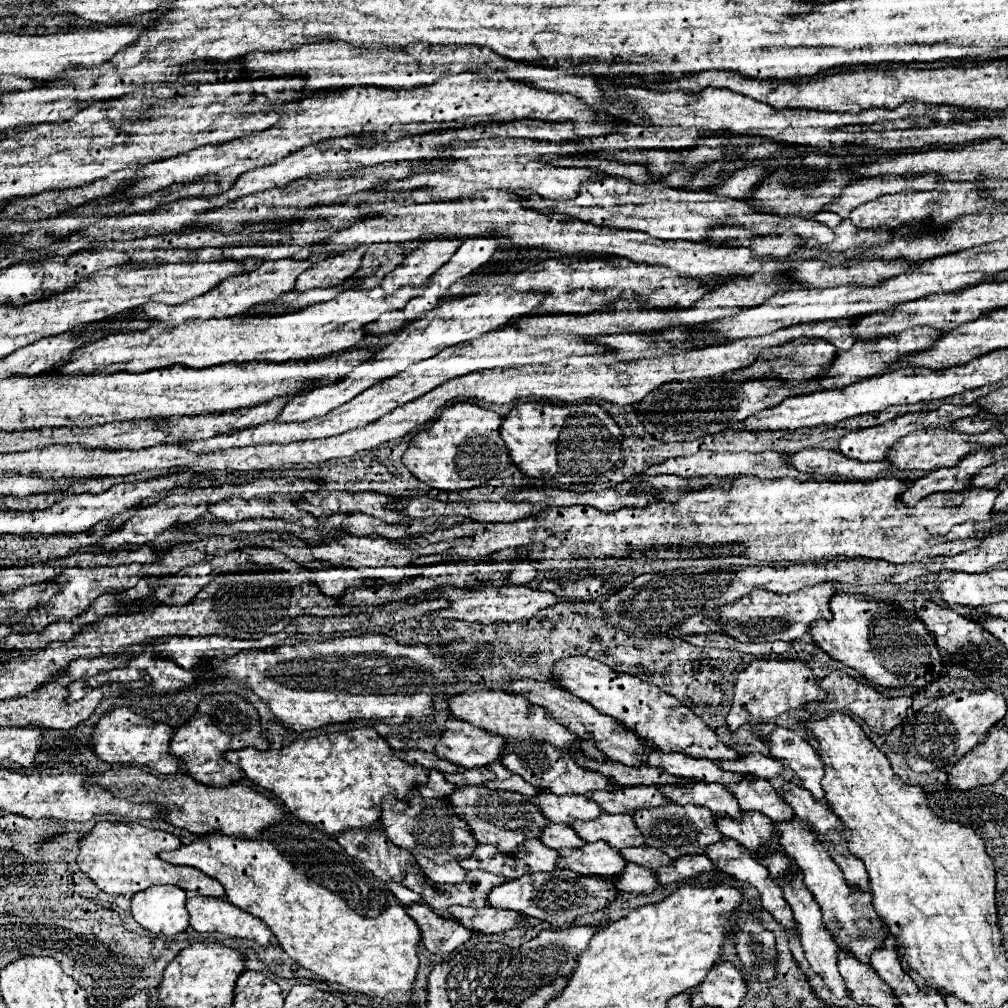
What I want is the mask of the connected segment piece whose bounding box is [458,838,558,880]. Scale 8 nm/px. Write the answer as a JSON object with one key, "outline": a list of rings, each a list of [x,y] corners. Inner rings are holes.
{"outline":[[[530,838],[524,840],[524,844],[510,854],[500,852],[490,844],[476,844],[472,854],[458,858],[458,862],[464,870],[484,870],[490,874],[504,876],[506,880],[514,880],[532,872],[556,870],[554,868],[556,858],[558,858],[556,850],[546,848],[538,838],[536,840]]]}

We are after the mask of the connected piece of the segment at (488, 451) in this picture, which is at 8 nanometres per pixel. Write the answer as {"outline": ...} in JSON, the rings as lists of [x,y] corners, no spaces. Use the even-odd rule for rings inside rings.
{"outline":[[[454,402],[442,410],[440,418],[434,420],[432,426],[420,428],[412,436],[408,450],[402,456],[402,462],[418,480],[422,480],[424,484],[428,484],[430,488],[436,488],[436,490],[458,492],[458,490],[480,486],[480,484],[496,478],[500,472],[504,472],[510,466],[508,450],[498,432],[500,424],[502,424],[502,418],[492,410],[480,408],[478,404],[472,404],[472,402]]]}

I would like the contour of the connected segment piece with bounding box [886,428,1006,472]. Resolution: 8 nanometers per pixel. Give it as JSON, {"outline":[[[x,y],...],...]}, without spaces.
{"outline":[[[990,428],[988,432],[982,434],[966,434],[966,442],[962,440],[962,434],[952,432],[952,430],[918,430],[912,432],[908,436],[904,436],[902,440],[898,440],[886,454],[888,462],[892,462],[898,470],[920,470],[920,472],[930,472],[936,468],[942,468],[942,464],[956,464],[958,460],[962,460],[962,456],[966,456],[966,452],[979,450],[983,446],[994,446],[994,444],[1006,444],[1006,438],[996,430]]]}

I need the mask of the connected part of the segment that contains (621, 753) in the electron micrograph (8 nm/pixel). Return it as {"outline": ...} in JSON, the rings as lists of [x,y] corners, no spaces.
{"outline":[[[520,678],[520,680],[512,680],[504,686],[504,690],[512,692],[512,694],[528,694],[528,700],[532,706],[540,706],[546,712],[550,712],[552,718],[556,718],[560,724],[564,724],[570,732],[574,732],[580,740],[594,740],[594,746],[610,760],[618,760],[626,766],[640,766],[642,764],[642,754],[648,752],[648,748],[640,742],[640,738],[630,732],[628,728],[620,726],[614,718],[600,714],[594,706],[586,704],[584,700],[580,700],[578,696],[562,690],[556,684],[550,682],[536,682],[534,678]]]}

